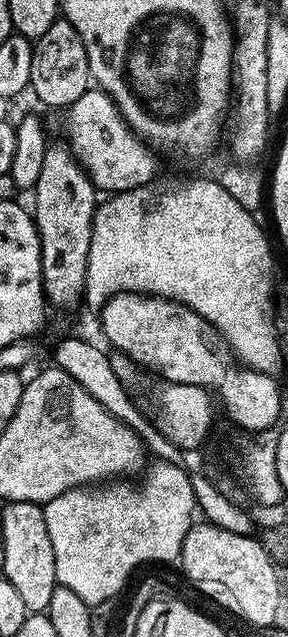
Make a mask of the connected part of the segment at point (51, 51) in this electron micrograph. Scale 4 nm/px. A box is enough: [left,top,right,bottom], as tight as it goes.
[29,17,92,109]

